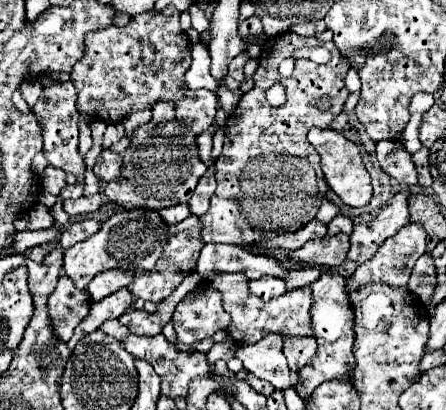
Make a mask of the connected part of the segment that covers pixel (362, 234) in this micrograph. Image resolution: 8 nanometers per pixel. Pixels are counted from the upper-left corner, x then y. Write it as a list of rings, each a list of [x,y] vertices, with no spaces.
[[[397,192],[389,206],[381,210],[381,214],[367,224],[357,224],[351,234],[351,250],[349,260],[363,264],[369,260],[381,242],[385,242],[389,236],[393,236],[397,230],[401,230],[405,224],[409,224],[409,208],[407,208],[409,192]]]

